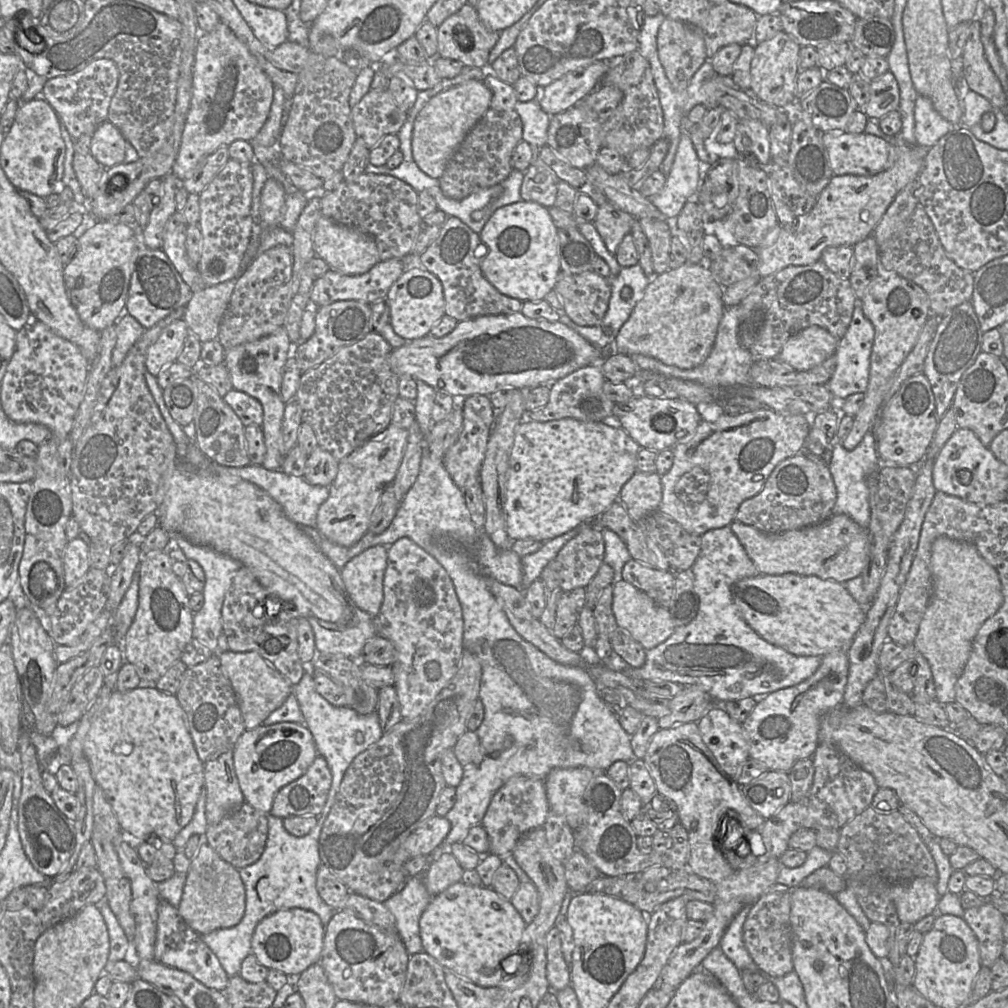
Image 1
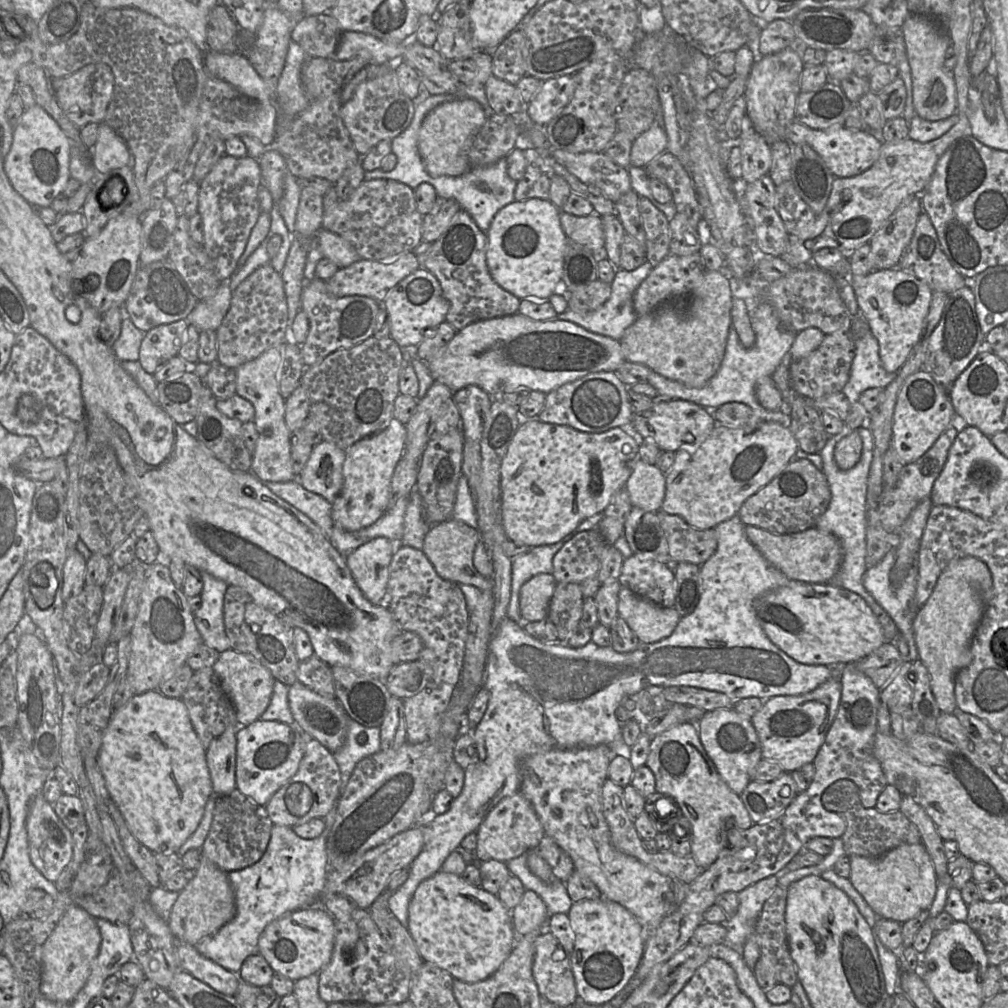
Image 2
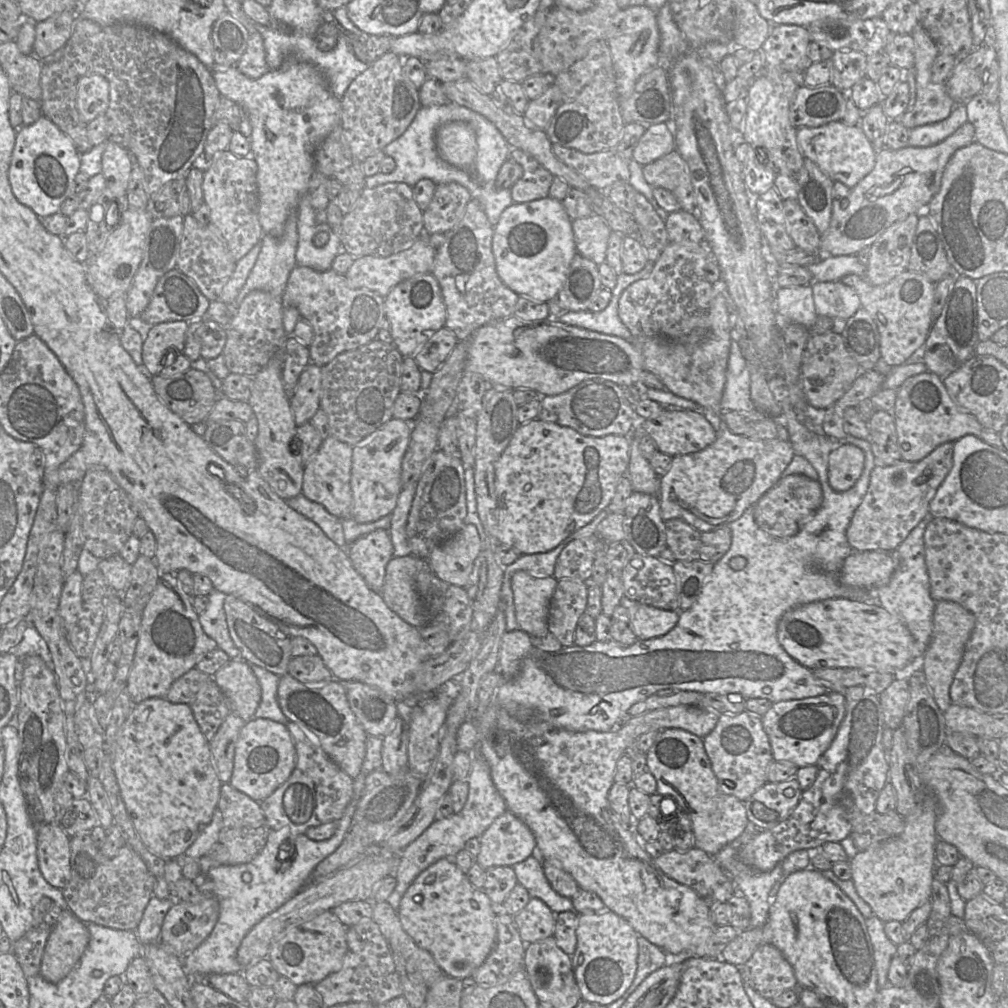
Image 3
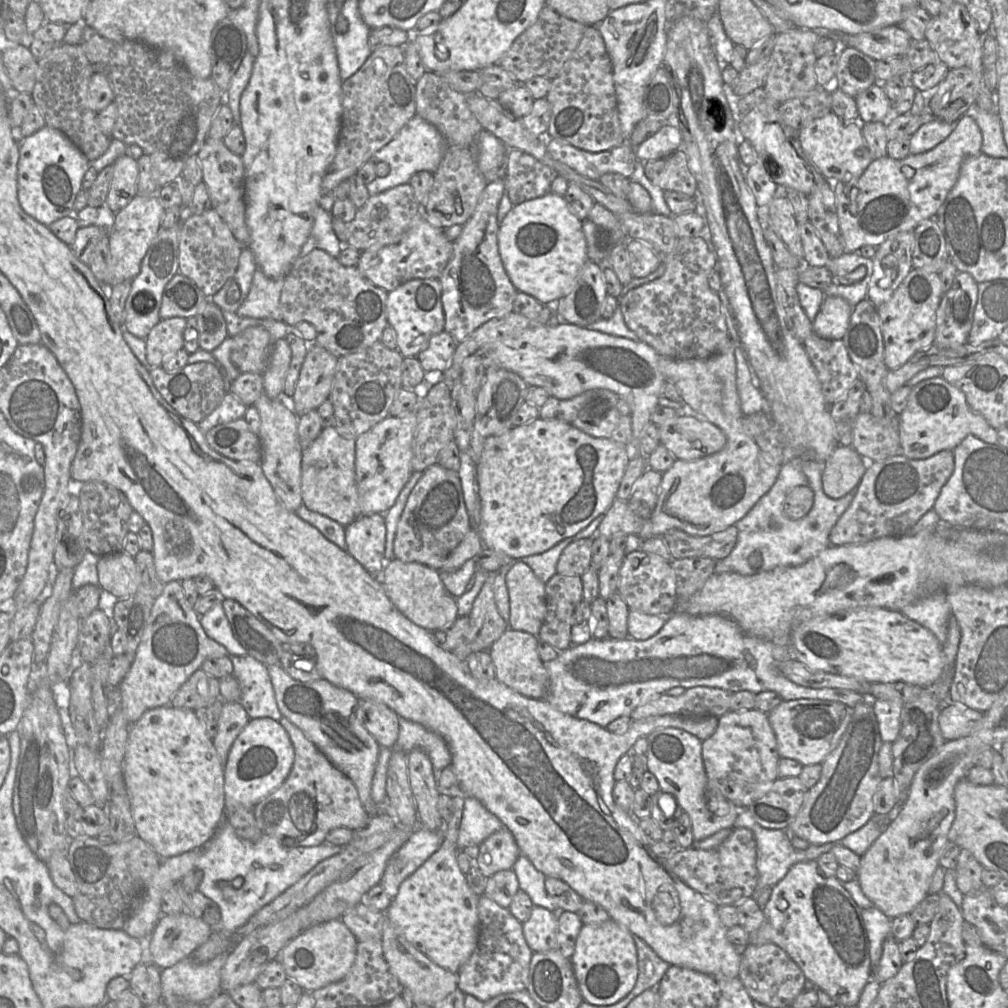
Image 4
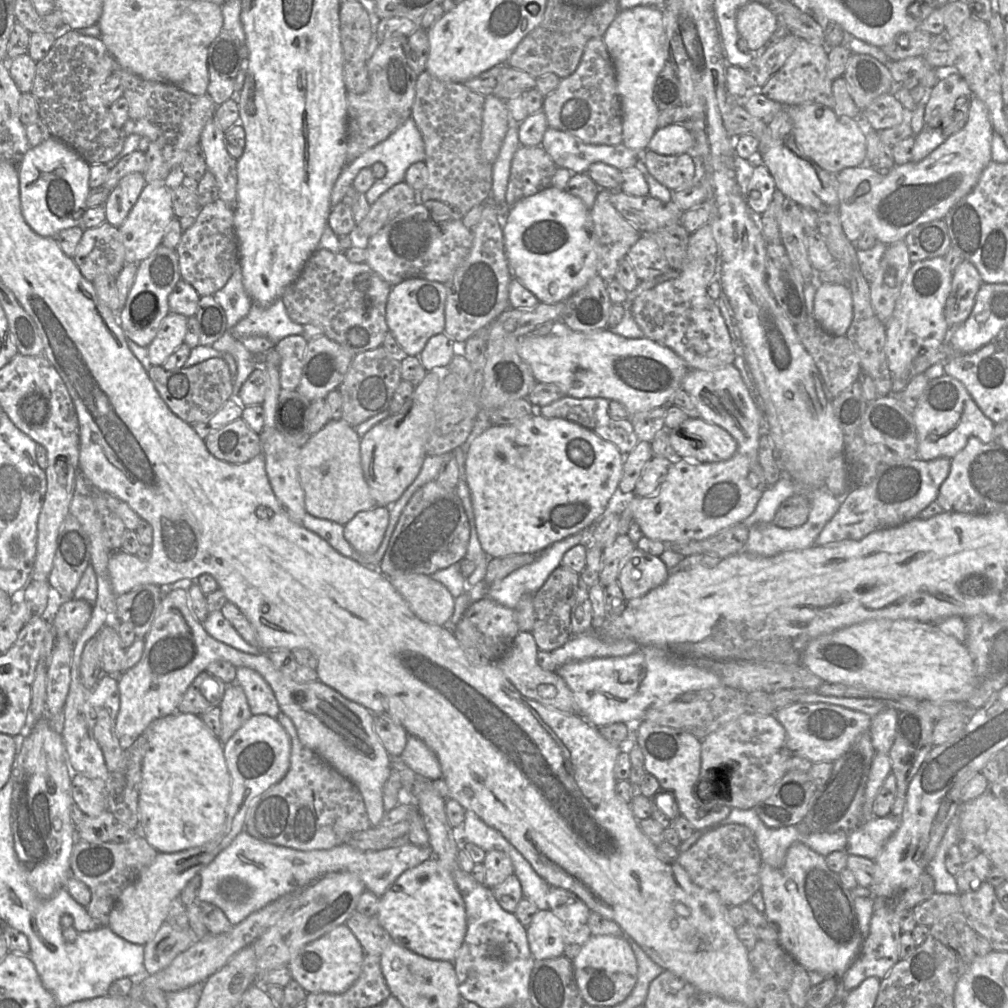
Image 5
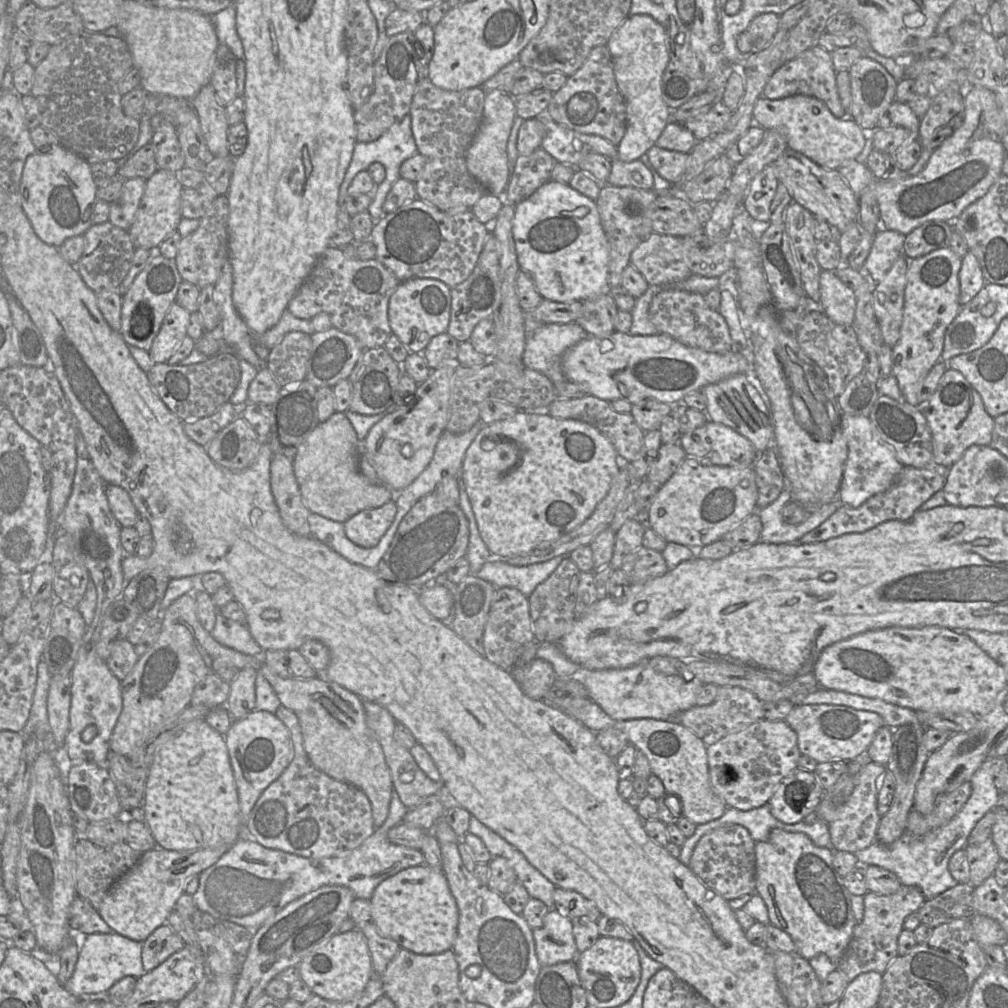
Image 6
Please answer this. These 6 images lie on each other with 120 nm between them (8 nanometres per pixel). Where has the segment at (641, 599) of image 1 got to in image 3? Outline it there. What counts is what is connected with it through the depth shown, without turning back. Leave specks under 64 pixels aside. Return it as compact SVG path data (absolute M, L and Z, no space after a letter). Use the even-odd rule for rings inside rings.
M624 595L620 605L629 613L631 629L639 640L656 638L668 633L678 622L679 612L663 610L630 600Z

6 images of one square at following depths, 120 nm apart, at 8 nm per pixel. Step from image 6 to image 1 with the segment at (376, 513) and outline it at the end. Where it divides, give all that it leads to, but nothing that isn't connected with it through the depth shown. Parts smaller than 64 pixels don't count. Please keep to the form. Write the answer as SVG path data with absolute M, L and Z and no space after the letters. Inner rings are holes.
M375 545L353 557L340 570L345 589L361 610L376 618L383 602L388 549Z

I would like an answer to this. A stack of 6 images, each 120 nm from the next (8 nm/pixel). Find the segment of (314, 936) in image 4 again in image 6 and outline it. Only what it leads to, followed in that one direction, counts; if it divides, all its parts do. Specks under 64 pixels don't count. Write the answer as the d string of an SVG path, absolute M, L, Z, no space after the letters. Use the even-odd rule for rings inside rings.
M357 928L334 934L326 943L305 956L297 967L301 979L314 995L335 1002L350 1001L359 996L373 976L367 939Z

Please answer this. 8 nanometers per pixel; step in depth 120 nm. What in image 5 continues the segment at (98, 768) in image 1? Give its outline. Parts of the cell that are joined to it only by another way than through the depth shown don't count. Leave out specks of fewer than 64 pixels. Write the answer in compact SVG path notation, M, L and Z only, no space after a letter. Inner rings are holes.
M175 712L154 720L144 732L148 749L142 763L138 798L141 835L158 852L174 853L200 847L213 840L222 830L231 790L231 776L224 756L224 744L203 722L200 715Z

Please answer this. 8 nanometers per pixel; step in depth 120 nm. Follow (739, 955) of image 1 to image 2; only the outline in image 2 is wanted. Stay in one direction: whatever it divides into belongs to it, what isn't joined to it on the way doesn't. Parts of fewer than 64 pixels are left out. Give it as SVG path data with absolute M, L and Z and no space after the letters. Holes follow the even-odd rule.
M771 875L737 893L738 910L724 923L727 934L722 943L742 955L747 938L755 933L755 926L765 901L778 885L778 875Z

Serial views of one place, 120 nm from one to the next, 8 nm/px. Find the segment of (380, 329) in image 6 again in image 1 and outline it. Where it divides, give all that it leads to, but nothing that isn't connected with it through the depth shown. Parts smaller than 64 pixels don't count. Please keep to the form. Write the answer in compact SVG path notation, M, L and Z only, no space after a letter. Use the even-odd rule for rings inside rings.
M357 300L336 301L317 308L314 333L307 341L293 345L291 354L296 357L301 371L306 372L332 357L341 348L358 342L371 331L373 327L369 304Z

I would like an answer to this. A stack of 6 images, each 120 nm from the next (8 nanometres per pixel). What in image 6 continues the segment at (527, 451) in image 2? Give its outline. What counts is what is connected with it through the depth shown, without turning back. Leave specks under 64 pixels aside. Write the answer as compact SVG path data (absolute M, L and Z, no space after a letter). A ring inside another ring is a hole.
M518 411L511 418L483 425L466 450L461 466L460 478L465 486L481 539L495 558L510 559L515 556L527 554L542 543L551 543L582 525L592 514L597 504L607 494L613 479L621 468L621 463L622 461L619 459L610 441L590 424L574 419L553 418L545 411Z

